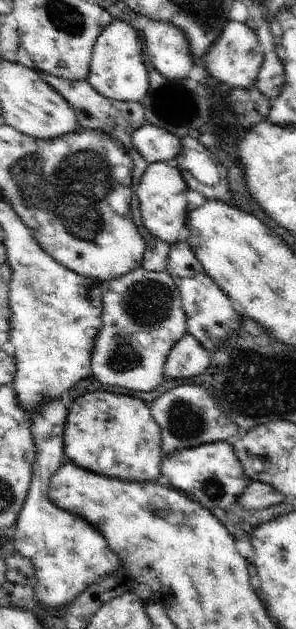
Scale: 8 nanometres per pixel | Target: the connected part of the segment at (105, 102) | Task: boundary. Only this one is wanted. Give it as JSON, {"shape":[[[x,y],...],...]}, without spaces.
{"shape":[[[18,46],[17,62],[20,62],[22,66],[26,66],[26,68],[38,71],[42,80],[44,80],[44,82],[48,82],[48,84],[50,84],[50,86],[52,86],[58,94],[61,94],[66,99],[66,102],[68,102],[68,104],[72,107],[72,110],[74,110],[76,120],[78,120],[81,127],[88,128],[88,130],[102,130],[102,132],[110,134],[114,140],[121,142],[124,148],[132,154],[134,157],[132,187],[135,191],[140,178],[142,178],[142,174],[149,165],[142,156],[138,155],[134,151],[132,144],[132,134],[134,134],[138,128],[142,128],[142,126],[144,126],[147,122],[141,103],[104,98],[100,92],[94,90],[94,88],[90,86],[90,82],[88,82],[88,80],[68,80],[52,76],[52,74],[44,72],[44,70],[38,70],[22,46]]]}

